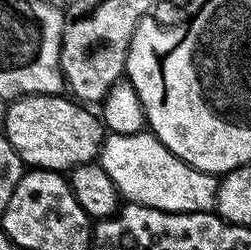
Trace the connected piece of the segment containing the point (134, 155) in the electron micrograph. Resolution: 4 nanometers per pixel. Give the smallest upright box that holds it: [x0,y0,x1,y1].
[102,130,219,212]

